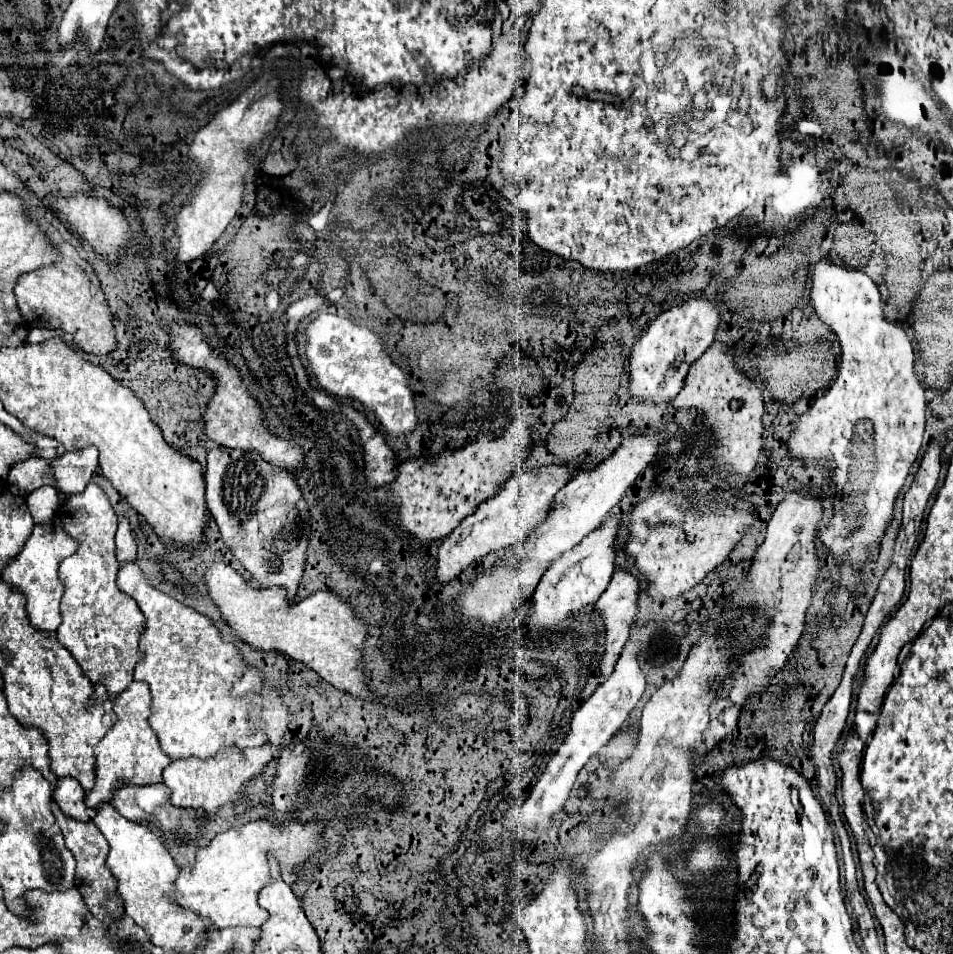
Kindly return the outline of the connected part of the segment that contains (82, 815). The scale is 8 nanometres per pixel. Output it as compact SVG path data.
M59 779L57 789L53 791L53 801L59 805L59 809L75 819L75 821L91 821L91 811L83 803L83 787L75 783L75 779Z

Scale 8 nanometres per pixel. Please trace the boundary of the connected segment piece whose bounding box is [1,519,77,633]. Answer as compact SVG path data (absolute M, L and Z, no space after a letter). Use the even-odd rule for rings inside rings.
M59 519L49 521L45 525L35 525L33 527L33 535L31 539L27 539L23 551L7 565L7 571L1 575L5 583L9 583L11 587L15 587L17 591L21 591L27 599L27 615L29 621L35 629L39 631L55 631L61 623L61 615L59 615L59 599L63 593L63 585L59 583L57 577L57 567L59 563L75 553L75 541L63 531L63 525L59 523Z

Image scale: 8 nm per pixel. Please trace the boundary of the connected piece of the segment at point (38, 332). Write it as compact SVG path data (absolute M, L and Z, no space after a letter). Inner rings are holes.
M31 329L27 341L43 343L43 341L47 341L51 337L61 337L61 335L63 335L63 331L55 331L55 329Z

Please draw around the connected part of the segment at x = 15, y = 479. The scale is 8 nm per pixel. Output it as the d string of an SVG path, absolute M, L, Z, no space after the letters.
M31 457L21 463L15 463L9 469L7 483L15 495L29 495L31 491L43 485L55 485L55 481L49 475L49 461L39 457Z

